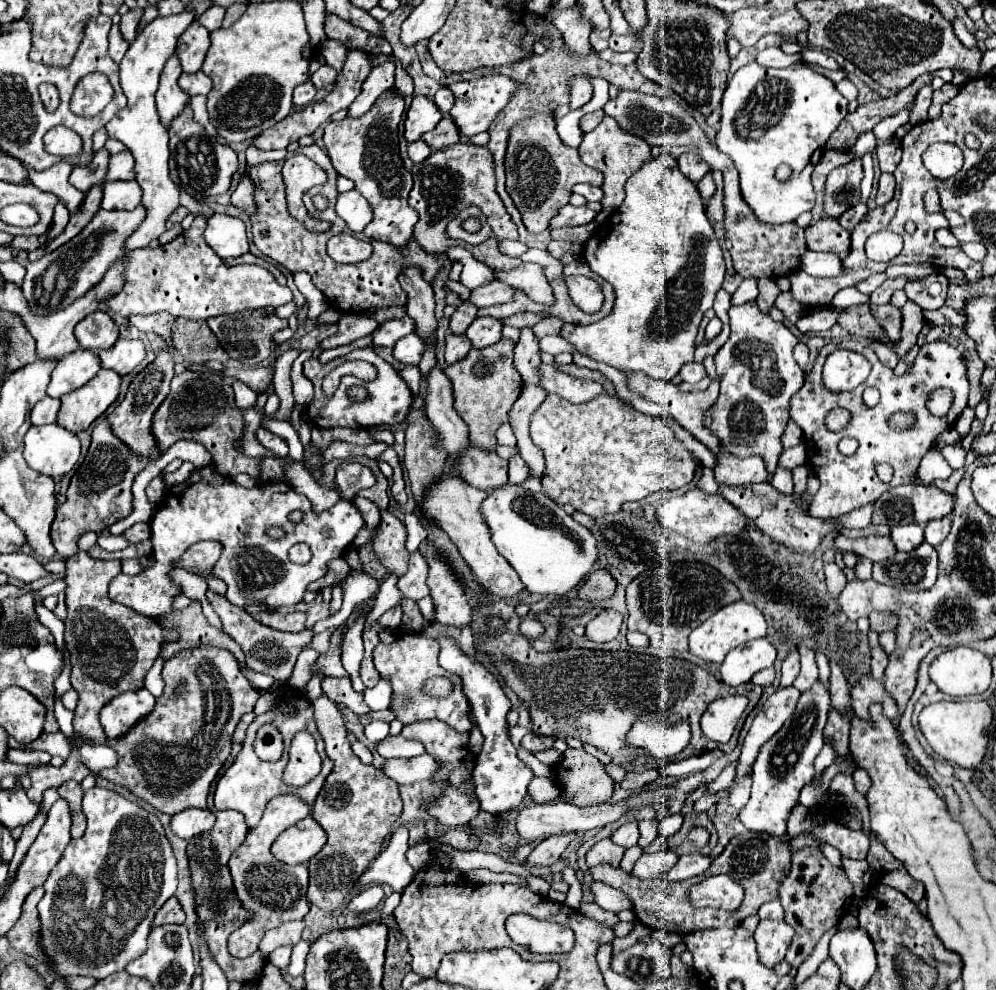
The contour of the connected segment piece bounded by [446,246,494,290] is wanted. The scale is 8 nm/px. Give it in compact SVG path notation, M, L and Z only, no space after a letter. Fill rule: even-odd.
M462 246L450 248L450 250L446 252L446 256L452 258L452 260L460 260L460 262L464 264L460 282L462 282L466 288L474 290L474 288L484 286L484 284L490 284L490 282L494 280L494 272L492 272L486 264L482 264L480 260L476 260L466 248L462 248Z

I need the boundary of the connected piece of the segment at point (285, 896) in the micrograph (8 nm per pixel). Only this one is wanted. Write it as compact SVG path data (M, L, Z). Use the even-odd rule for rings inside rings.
M296 794L276 796L266 806L260 824L246 834L246 840L230 858L230 872L234 876L236 896L238 896L238 900L242 900L242 906L246 906L254 912L254 918L250 922L242 924L242 928L238 928L230 936L228 948L230 948L232 956L246 958L246 956L254 954L258 950L258 944L266 930L280 926L284 922L290 922L290 920L302 920L308 914L310 904L306 898L306 890L308 890L306 864L286 866L286 864L278 862L270 852L270 846L280 836L280 832L294 826L296 822L304 820L306 816L310 816L310 806L304 800L300 800Z

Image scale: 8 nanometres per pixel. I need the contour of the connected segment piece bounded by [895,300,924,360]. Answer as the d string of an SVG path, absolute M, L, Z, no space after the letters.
M907 300L901 309L902 327L901 338L895 343L896 354L901 360L904 355L916 344L917 337L921 331L923 323L923 311L917 304Z

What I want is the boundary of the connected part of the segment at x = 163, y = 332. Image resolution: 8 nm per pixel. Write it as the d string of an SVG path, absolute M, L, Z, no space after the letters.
M154 312L154 314L146 314L146 316L130 316L130 324L134 324L138 330L142 332L156 332L166 344L170 340L170 324L172 324L172 316L168 316L166 312Z

